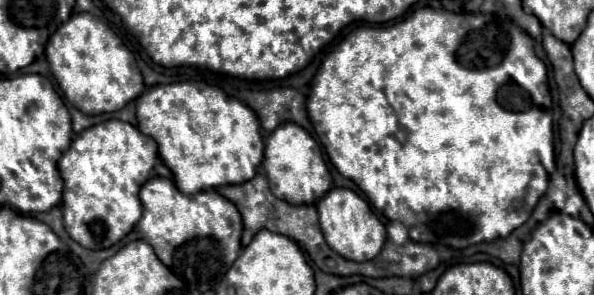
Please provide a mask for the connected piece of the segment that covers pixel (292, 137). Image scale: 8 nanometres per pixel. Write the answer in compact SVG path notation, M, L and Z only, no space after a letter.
M285 122L277 126L265 144L263 168L267 170L267 180L271 192L291 204L317 204L327 190L331 190L331 174L325 166L319 144L301 126Z

